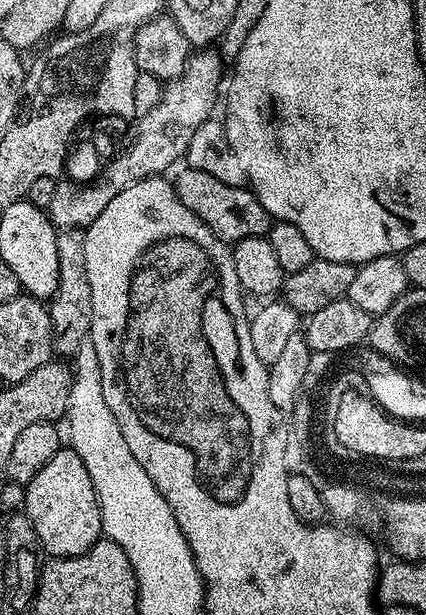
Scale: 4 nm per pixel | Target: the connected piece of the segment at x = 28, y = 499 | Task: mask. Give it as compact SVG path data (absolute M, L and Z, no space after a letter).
M62 448L39 468L39 472L24 487L23 513L29 517L35 528L35 536L40 549L53 558L70 558L87 552L102 537L101 509L97 493L93 487L91 476L87 472L87 464L79 460L79 456L71 448Z

